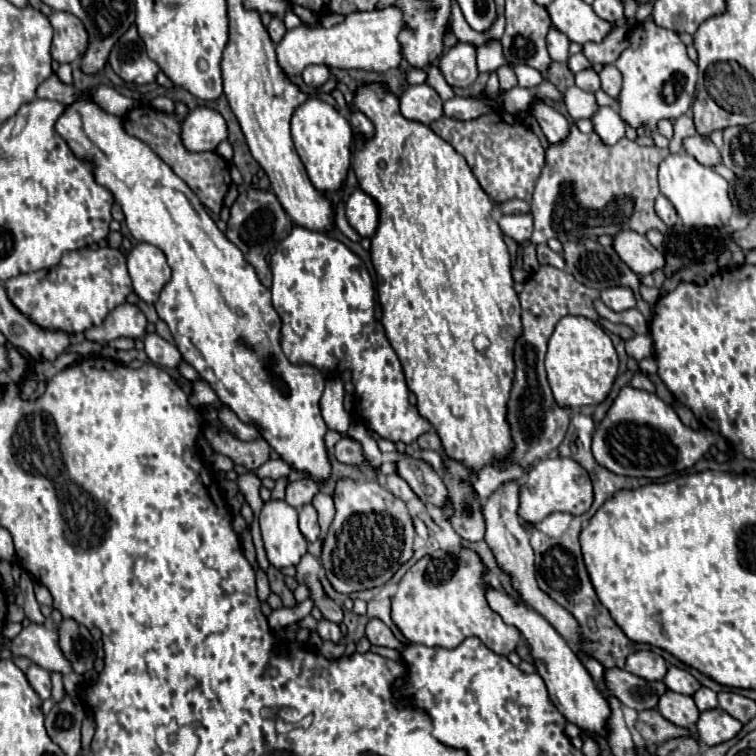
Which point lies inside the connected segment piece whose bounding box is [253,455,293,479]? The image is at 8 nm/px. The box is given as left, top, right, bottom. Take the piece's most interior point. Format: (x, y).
(276, 468)

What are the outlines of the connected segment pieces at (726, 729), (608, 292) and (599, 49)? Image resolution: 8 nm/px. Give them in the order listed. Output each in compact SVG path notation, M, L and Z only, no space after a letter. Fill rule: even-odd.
M715 707L713 711L703 711L697 721L697 735L699 741L707 747L715 747L733 739L741 731L741 723L733 719L729 713Z
M609 287L601 291L601 301L615 313L635 307L635 297L627 287Z
M613 27L601 43L585 43L583 53L591 63L615 63L617 57L629 47L629 27Z

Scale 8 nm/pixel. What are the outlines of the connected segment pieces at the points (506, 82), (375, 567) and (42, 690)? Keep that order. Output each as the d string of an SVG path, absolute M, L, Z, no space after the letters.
M503 65L495 71L499 75L499 85L501 85L501 91L509 91L517 85L517 77L515 77L515 71L509 67L509 65Z
M343 477L335 485L335 519L323 539L323 549L321 549L321 563L325 567L327 579L331 587L337 593L355 593L355 591L365 591L379 587L387 583L401 565L405 565L413 557L413 541L415 541L415 527L413 527L413 517L409 515L409 509L403 499L397 499L393 493L389 493L379 481L353 481L349 477Z
M31 663L31 667L27 669L27 681L31 683L31 687L37 691L37 695L41 699L49 699L51 697L51 673L35 663Z

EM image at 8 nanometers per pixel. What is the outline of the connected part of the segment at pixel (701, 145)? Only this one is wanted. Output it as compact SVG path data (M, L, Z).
M693 135L693 139L685 139L683 143L685 151L689 151L701 165L715 167L721 163L721 153L711 143L711 139L705 139L703 135Z

